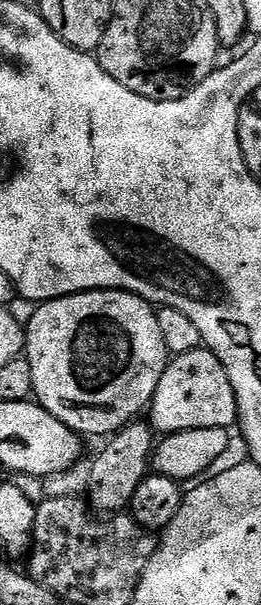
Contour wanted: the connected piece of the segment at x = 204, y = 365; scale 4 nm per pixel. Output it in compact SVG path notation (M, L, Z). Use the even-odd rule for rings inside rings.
M208 348L176 355L161 374L147 407L148 414L148 425L161 436L191 428L232 427L235 422L233 389L221 361Z

